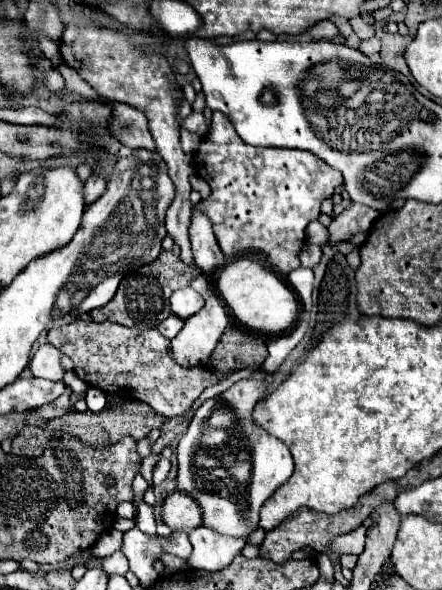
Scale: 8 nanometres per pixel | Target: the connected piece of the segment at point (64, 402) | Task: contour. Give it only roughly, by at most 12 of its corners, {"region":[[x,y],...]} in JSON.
{"region":[[71,388],[59,400],[41,408],[41,416],[51,420],[69,412]]}

